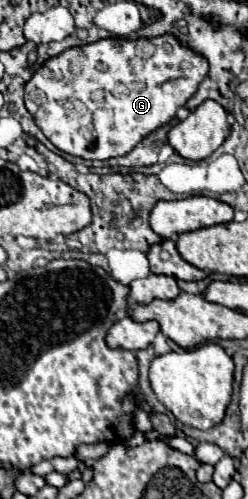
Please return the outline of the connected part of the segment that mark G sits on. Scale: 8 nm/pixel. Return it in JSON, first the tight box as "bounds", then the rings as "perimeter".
{"bounds":[24,36,208,160],"perimeter":[[[176,36],[158,38],[106,38],[94,44],[68,48],[60,56],[46,60],[24,88],[24,104],[36,126],[62,152],[84,160],[108,160],[128,154],[144,136],[168,124],[176,110],[198,90],[208,72],[202,56],[182,46]]]}

